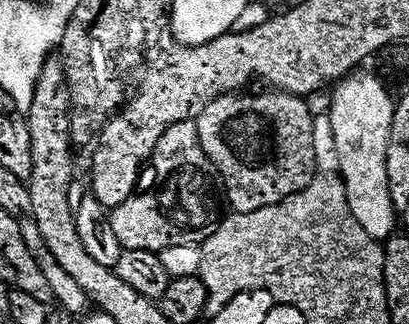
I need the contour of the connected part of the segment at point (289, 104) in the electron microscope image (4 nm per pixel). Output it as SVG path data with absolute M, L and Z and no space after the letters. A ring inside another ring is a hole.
M265 90L251 96L247 93L222 96L196 119L199 143L218 169L227 204L232 204L232 213L249 213L282 203L287 197L301 193L319 172L316 129L310 103L291 93Z

